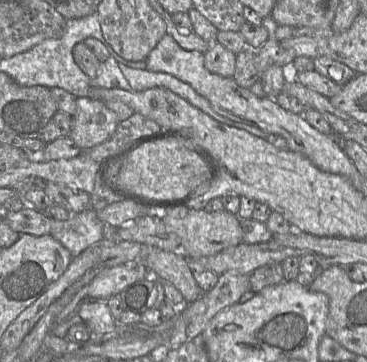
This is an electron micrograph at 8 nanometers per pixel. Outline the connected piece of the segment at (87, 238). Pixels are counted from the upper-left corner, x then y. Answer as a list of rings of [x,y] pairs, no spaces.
[[[93,208],[81,213],[71,213],[70,218],[65,221],[53,217],[49,219],[50,234],[71,253],[72,257],[103,240],[104,223],[100,221],[97,211]]]

